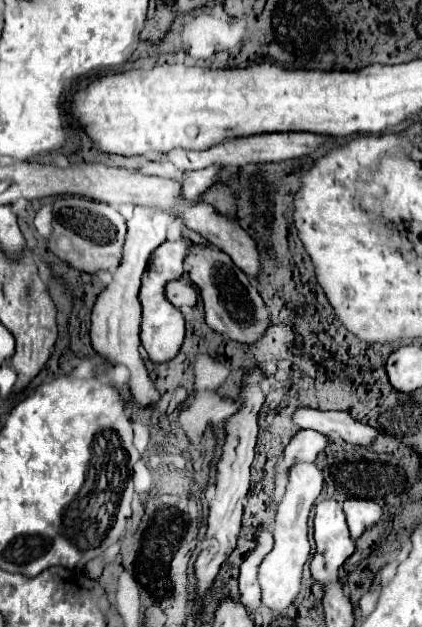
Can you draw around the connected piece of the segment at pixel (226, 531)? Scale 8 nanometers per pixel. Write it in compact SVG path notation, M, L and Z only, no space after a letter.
M251 370L243 380L243 406L237 414L233 414L227 420L227 438L223 446L223 456L217 464L217 494L215 500L209 504L209 520L207 520L207 546L199 554L195 562L195 574L197 574L197 602L203 604L203 596L207 588L211 586L213 578L219 572L219 566L229 558L229 554L235 548L235 540L241 528L241 514L243 514L243 502L249 490L249 466L253 462L253 448L257 440L257 412L263 406L265 394L261 390L261 370Z

